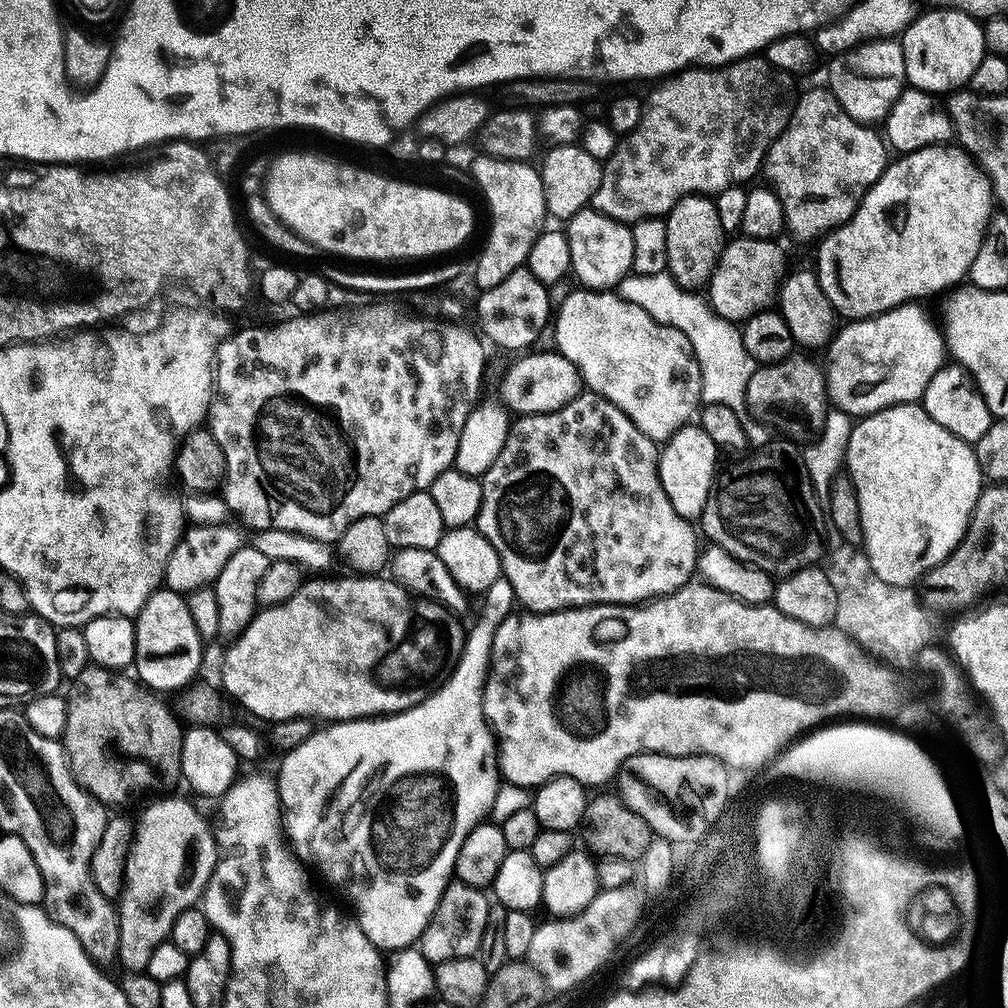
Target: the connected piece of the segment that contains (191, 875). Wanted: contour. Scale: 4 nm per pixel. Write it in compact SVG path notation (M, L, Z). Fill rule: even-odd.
M164 796L146 805L140 821L135 821L132 844L128 848L128 857L124 859L124 879L118 897L120 944L152 944L157 948L165 943L171 937L178 914L201 903L217 859L217 833L190 801L180 796Z

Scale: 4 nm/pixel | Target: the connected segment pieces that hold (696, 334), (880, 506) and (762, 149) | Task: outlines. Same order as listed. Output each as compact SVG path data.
M667 271L653 276L629 274L620 281L618 294L622 299L634 302L634 306L642 306L642 310L646 310L646 314L654 317L659 324L688 333L692 355L700 363L704 375L700 390L700 399L704 404L730 406L730 410L738 413L745 411L748 383L758 365L754 358L748 356L740 337L741 329L733 321L724 320L713 312L703 295L683 288Z
M919 403L894 404L857 419L849 434L844 464L862 514L862 548L874 574L878 574L882 582L915 585L915 580L917 583L959 546L982 491L980 463L975 447L969 441L938 426L938 422L934 422Z
M760 54L743 56L740 60L731 60L728 64L719 66L693 66L683 69L665 79L663 82L657 83L652 93L646 97L646 103L643 105L641 121L638 126L623 139L619 141L614 150L614 154L610 154L610 158L603 161L602 182L598 186L598 190L592 195L591 207L597 212L606 214L615 220L621 220L623 224L632 226L639 220L650 219L652 217L667 217L674 205L684 196L695 196L697 194L715 194L724 188L729 188L731 184L741 186L747 185L748 179L757 171L763 169L764 159L768 156L768 151L772 143L780 137L782 130L788 125L788 120L792 116L794 107L794 92L788 89L789 77L785 73L779 72L777 68L770 63L767 58Z

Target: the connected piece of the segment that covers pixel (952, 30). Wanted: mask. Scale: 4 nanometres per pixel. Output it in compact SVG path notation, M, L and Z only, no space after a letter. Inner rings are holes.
M953 8L921 11L904 29L899 41L904 51L905 81L911 87L933 94L951 94L963 89L986 55L981 21Z

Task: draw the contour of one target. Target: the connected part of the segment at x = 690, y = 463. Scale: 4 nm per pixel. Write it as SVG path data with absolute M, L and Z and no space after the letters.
M685 426L663 441L658 455L660 482L666 498L670 500L670 506L674 506L674 510L685 520L695 521L704 513L708 495L718 475L716 444L710 442L710 434L703 432L699 426Z

